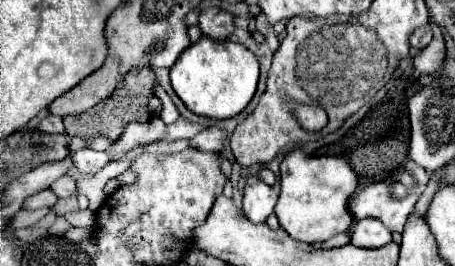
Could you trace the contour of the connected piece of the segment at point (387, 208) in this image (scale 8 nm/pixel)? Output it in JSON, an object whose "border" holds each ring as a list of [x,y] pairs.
{"border":[[[412,161],[412,173],[410,173],[410,185],[404,185],[402,181],[400,183],[372,183],[372,185],[366,185],[362,187],[352,203],[350,203],[350,211],[354,213],[356,219],[364,219],[364,217],[376,217],[380,219],[390,231],[404,231],[404,223],[408,219],[408,215],[412,213],[418,197],[424,193],[426,185],[428,185],[428,179],[430,175],[426,173],[426,169],[422,169],[420,165],[416,165]]]}

